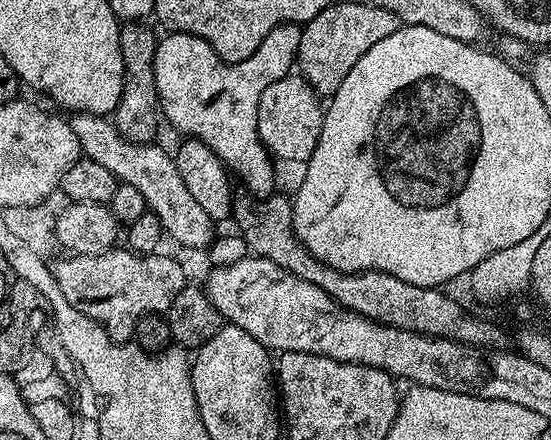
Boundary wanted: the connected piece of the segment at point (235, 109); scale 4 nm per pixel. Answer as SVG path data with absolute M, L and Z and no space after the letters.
M282 22L259 44L259 48L247 60L242 62L224 62L214 52L207 40L199 40L199 36L190 34L166 33L157 43L155 52L155 88L160 113L177 130L182 130L185 136L197 138L202 141L215 154L221 158L236 177L245 181L250 195L268 196L274 193L273 165L271 157L257 131L257 117L259 116L259 96L263 96L263 88L275 80L284 78L294 69L302 27L292 22Z

